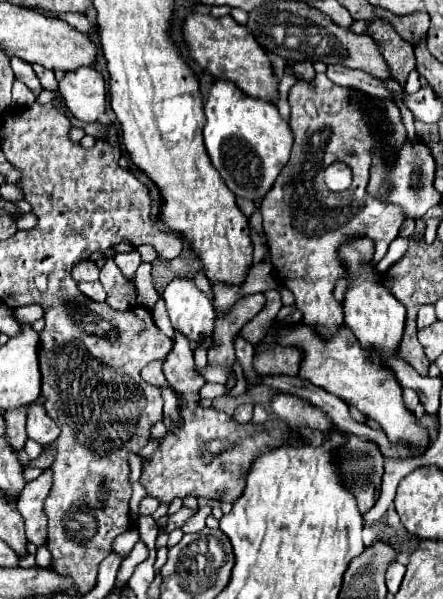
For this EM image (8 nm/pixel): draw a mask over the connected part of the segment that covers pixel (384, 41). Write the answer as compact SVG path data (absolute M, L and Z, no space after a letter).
M381 17L369 19L365 35L373 37L381 49L383 59L387 61L391 79L395 79L399 85L407 83L407 75L415 69L415 55L413 45L407 43L391 23L387 23Z

